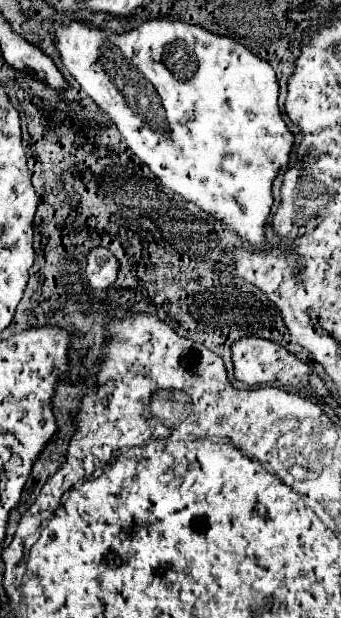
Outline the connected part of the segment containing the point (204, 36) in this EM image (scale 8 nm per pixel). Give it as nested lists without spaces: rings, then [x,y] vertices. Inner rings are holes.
[[[168,18],[148,20],[148,22],[140,24],[138,28],[130,30],[122,36],[114,34],[110,30],[98,30],[94,26],[72,22],[68,26],[64,26],[64,24],[56,26],[54,36],[56,36],[54,44],[56,44],[68,72],[76,78],[76,82],[82,86],[82,90],[110,116],[110,120],[118,126],[122,138],[126,140],[128,148],[150,168],[150,172],[160,180],[162,186],[166,186],[168,190],[172,190],[178,196],[182,196],[184,200],[192,202],[200,210],[208,212],[212,218],[220,220],[228,230],[236,232],[240,238],[244,238],[252,246],[262,244],[266,240],[266,236],[264,236],[266,218],[268,218],[272,202],[274,202],[272,182],[278,176],[280,168],[288,166],[288,158],[290,158],[290,152],[292,152],[292,146],[294,146],[294,134],[290,132],[290,128],[286,126],[286,122],[282,120],[282,114],[278,110],[278,82],[276,82],[276,74],[274,74],[274,70],[268,62],[260,60],[246,46],[236,44],[228,36],[216,36],[212,32],[202,30],[200,26],[192,26],[192,24],[186,24],[182,20],[168,20]],[[152,98],[158,98],[162,108],[156,102],[152,102]]]

